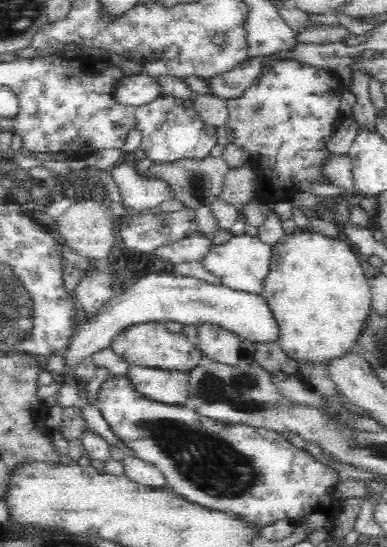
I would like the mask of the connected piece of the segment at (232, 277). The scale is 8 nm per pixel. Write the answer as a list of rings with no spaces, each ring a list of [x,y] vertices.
[[[244,233],[233,236],[225,244],[214,245],[201,262],[205,271],[221,279],[226,287],[260,294],[269,272],[270,258],[270,244],[263,242],[258,236],[253,237]]]

